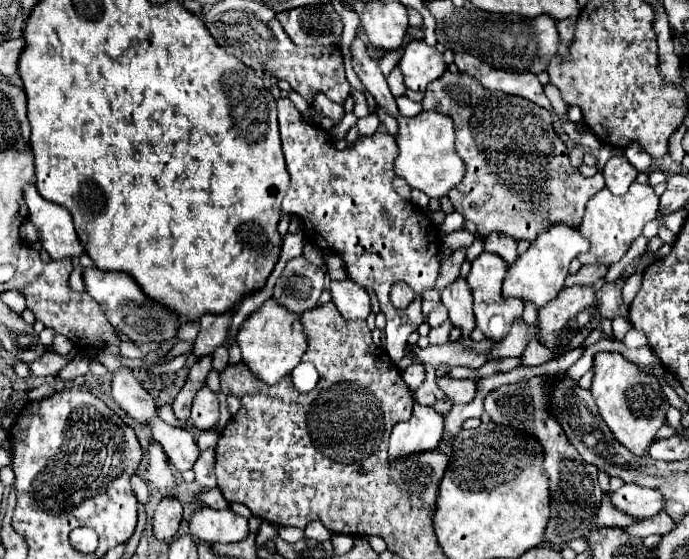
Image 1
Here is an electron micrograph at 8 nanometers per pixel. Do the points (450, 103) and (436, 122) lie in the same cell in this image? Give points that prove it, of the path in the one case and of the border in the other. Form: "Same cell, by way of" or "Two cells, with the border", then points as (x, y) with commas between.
Two cells, with the border (424, 110), (438, 111), (438, 113), (449, 115), (452, 118), (456, 151), (465, 165), (464, 178), (453, 189), (450, 189), (447, 196)

